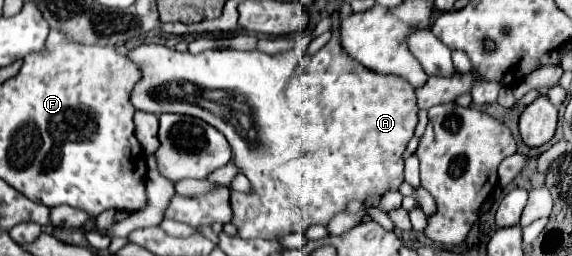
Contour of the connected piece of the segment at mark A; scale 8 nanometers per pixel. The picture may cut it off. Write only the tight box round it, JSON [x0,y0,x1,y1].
[127,26,417,240]

